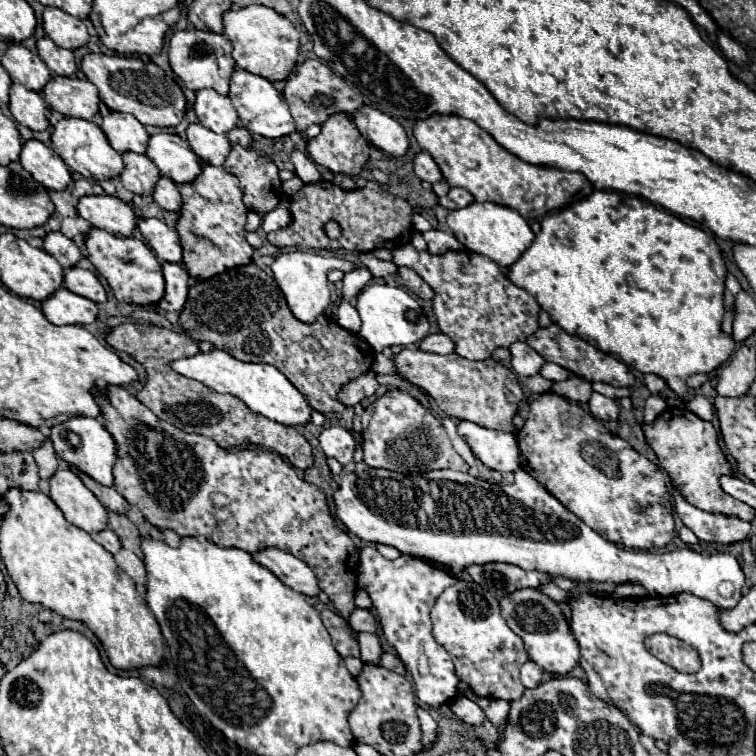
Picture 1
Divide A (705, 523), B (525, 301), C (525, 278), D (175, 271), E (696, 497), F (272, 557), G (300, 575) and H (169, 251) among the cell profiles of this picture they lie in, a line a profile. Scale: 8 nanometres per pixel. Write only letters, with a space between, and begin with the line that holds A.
A
B
C
D
E
F G
H

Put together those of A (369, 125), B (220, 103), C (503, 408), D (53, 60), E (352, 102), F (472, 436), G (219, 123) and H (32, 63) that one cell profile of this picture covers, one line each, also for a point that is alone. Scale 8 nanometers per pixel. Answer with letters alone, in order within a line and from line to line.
A
B G
C
D
E
F
H

